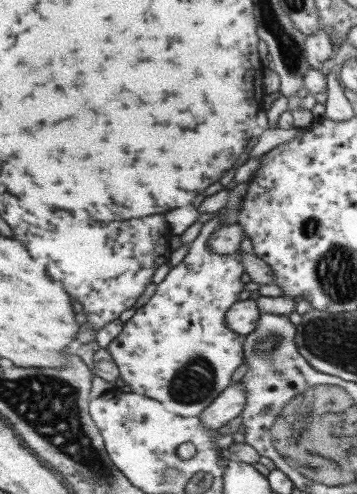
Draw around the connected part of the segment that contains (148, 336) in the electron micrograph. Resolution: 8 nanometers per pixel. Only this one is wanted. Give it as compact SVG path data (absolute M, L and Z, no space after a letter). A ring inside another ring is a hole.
M218 217L211 218L203 224L200 235L190 243L185 258L178 265L174 266L174 268L169 270L168 274L166 274L166 278L153 288L151 295L148 295L147 299L142 304L136 306L136 312L132 315L132 318L124 323L120 334L106 346L106 349L108 349L110 355L112 355L112 359L114 359L116 365L118 365L120 378L124 380L126 385L130 386L133 393L159 400L168 411L183 417L198 417L199 414L202 414L204 408L208 408L208 405L216 400L216 396L227 386L232 384L232 374L234 374L234 372L240 368L242 362L244 362L244 359L242 359L244 358L244 347L242 346L244 336L232 331L232 329L228 327L228 323L226 323L226 312L228 308L231 308L232 304L239 301L238 294L244 290L245 283L242 283L240 276L244 274L246 267L244 267L240 255L236 255L236 253L223 255L210 249L208 240L211 239L213 232L217 231L220 227L222 227L222 219L218 219Z

